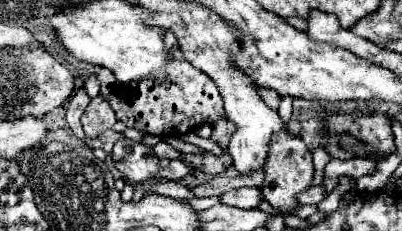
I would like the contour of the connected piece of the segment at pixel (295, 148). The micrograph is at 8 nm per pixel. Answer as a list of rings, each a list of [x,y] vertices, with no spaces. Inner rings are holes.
[[[288,127],[274,133],[270,139],[270,149],[264,165],[264,183],[260,187],[264,199],[270,201],[270,205],[282,211],[284,215],[294,215],[294,211],[300,207],[300,203],[296,203],[296,193],[310,189],[312,177],[314,177],[312,153],[308,151],[306,143],[298,135],[290,133]]]

